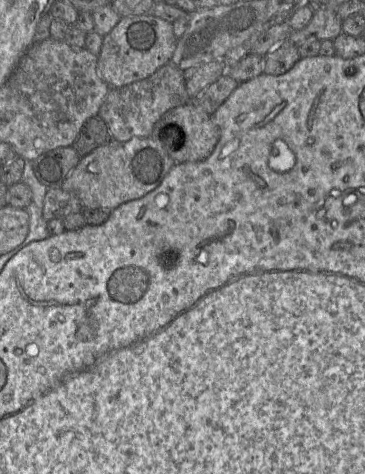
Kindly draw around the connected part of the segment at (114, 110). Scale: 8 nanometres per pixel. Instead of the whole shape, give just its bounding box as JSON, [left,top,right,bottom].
[97,61,191,142]

